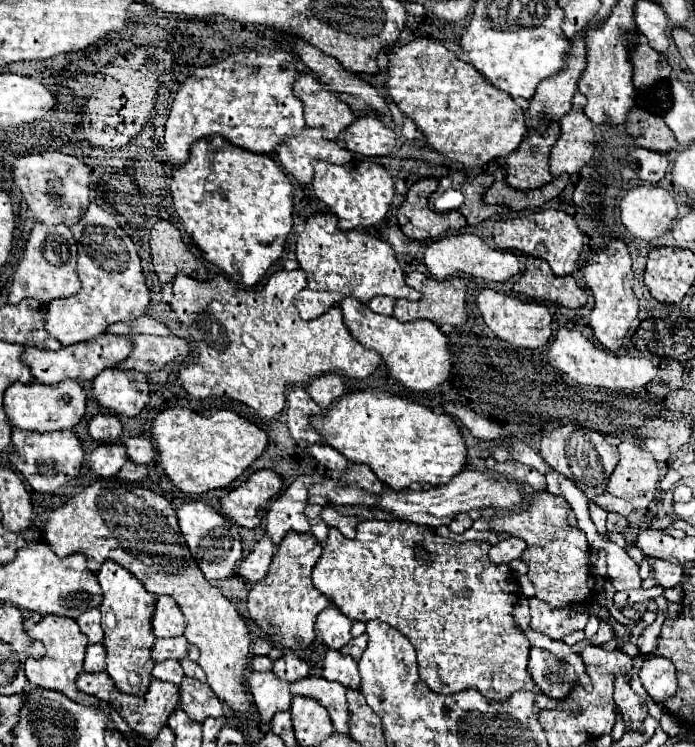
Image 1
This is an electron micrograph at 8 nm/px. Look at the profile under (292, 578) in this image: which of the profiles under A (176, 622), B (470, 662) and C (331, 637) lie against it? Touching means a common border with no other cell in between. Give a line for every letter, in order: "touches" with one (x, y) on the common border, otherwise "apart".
A: apart
B: touches (311, 577)
C: touches (315, 621)

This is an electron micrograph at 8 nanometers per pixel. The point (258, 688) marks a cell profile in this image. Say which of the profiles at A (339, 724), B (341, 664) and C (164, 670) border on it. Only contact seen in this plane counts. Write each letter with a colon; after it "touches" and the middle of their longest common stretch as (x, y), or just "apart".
A: touches (289, 690)
B: apart
C: apart

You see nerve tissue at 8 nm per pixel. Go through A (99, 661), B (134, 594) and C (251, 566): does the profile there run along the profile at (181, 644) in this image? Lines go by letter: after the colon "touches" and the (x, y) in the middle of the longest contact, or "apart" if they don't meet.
A: apart
B: touches (151, 650)
C: apart

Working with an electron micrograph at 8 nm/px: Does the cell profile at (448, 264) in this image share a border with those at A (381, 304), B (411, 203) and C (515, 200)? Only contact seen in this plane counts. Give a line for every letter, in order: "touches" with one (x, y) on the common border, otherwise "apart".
A: apart
B: touches (454, 232)
C: apart

